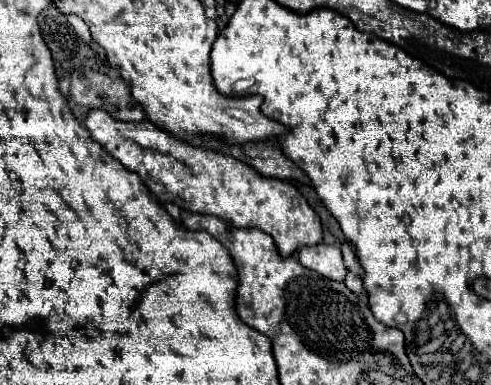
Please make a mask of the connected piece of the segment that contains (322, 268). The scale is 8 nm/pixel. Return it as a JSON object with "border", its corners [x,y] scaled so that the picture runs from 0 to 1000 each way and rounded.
{"border":[[[644,634],[644,639],[619,639],[607,649],[607,675],[615,691],[697,732],[705,712],[705,691],[697,681],[697,655],[688,639],[676,634]]]}

